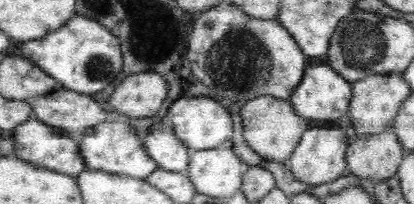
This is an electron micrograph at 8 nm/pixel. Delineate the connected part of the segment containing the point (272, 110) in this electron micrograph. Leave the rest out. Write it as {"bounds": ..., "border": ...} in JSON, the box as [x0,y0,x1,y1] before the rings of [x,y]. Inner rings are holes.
{"bounds":[240,95,309,163],"border":[[[267,95],[255,97],[244,103],[240,117],[242,118],[246,144],[250,145],[250,148],[254,149],[262,158],[280,163],[288,162],[300,138],[309,126],[306,118],[296,114],[290,99],[281,100]]]}

